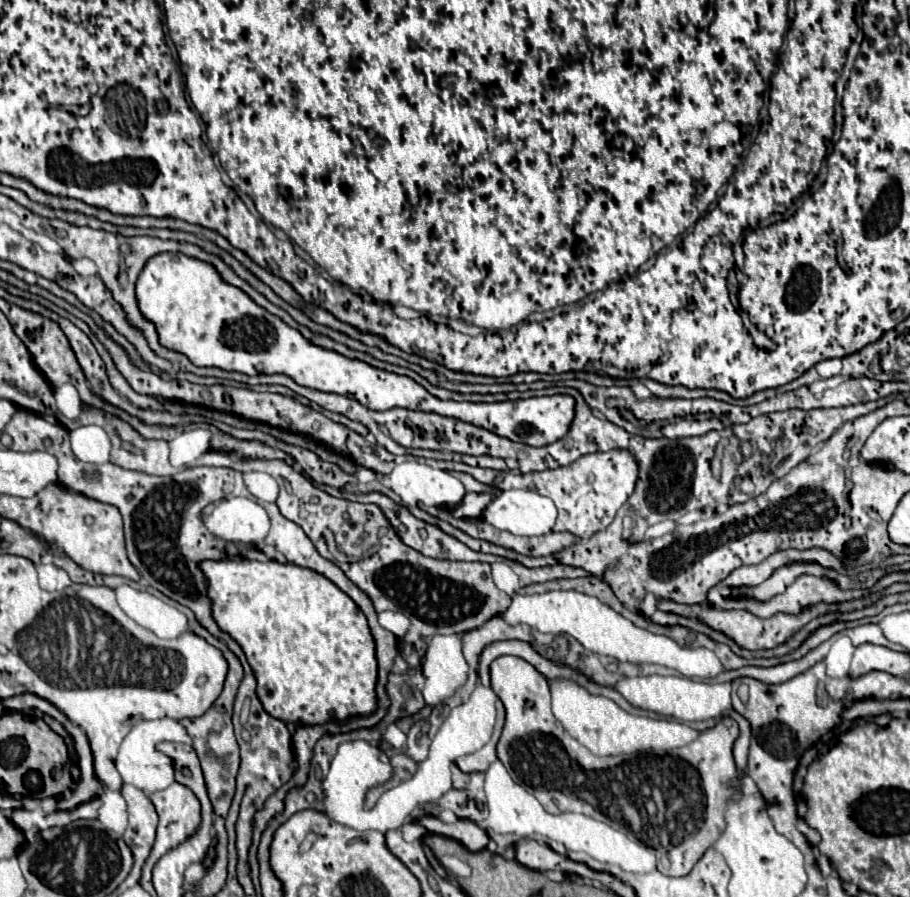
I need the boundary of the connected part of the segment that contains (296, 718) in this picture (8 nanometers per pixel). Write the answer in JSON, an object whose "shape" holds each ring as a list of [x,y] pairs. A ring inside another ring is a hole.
{"shape":[[[220,558],[220,560],[202,560],[198,564],[198,568],[202,570],[202,574],[206,576],[208,588],[206,588],[206,596],[212,600],[212,616],[216,620],[216,624],[220,626],[220,630],[224,630],[226,634],[230,634],[240,648],[244,650],[248,664],[256,676],[256,694],[264,706],[264,710],[274,716],[280,718],[282,722],[292,722],[294,726],[300,724],[322,724],[328,718],[336,718],[336,720],[344,720],[348,716],[360,716],[360,714],[368,714],[376,708],[376,648],[374,648],[374,638],[370,634],[366,616],[362,614],[362,610],[336,586],[332,584],[328,578],[324,578],[322,574],[296,566],[296,564],[282,564],[276,560],[266,560],[266,562],[258,562],[258,560],[232,560],[232,558]]]}

